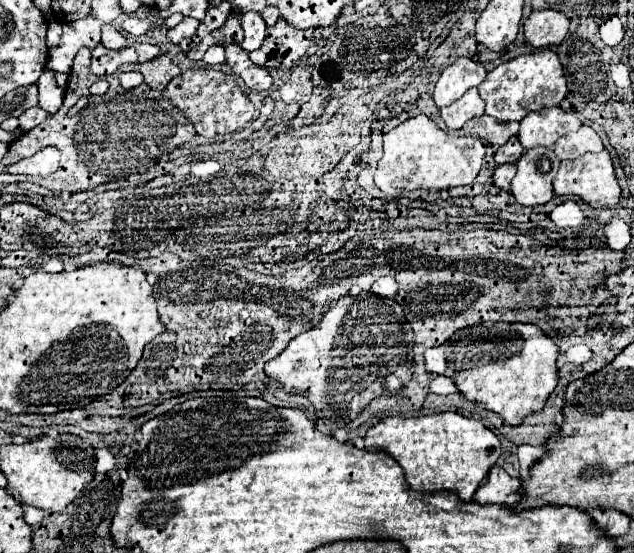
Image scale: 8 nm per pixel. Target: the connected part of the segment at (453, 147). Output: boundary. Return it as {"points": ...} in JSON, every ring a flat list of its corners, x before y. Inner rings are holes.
{"points":[[426,115,406,119,384,135,384,157,376,169,376,187,382,191,394,189,450,189,470,185,484,161,486,145,476,137,460,137,442,131]]}

